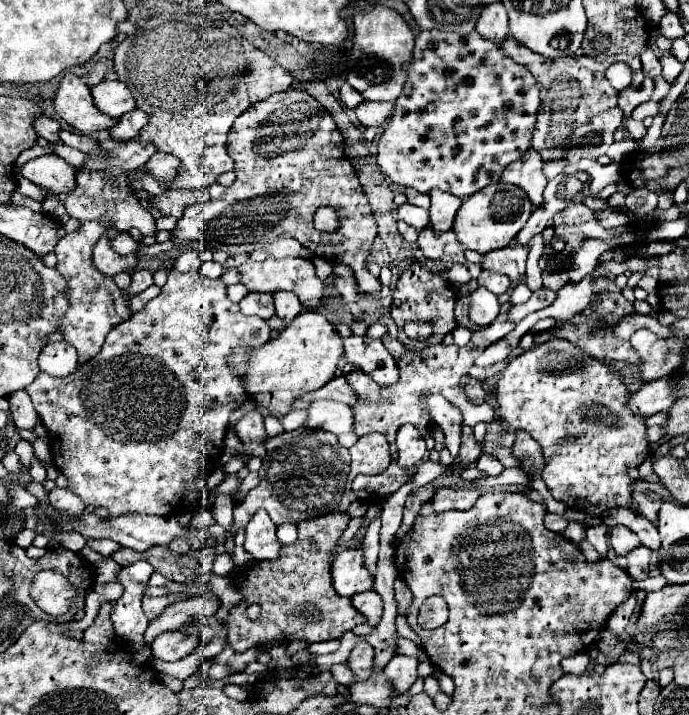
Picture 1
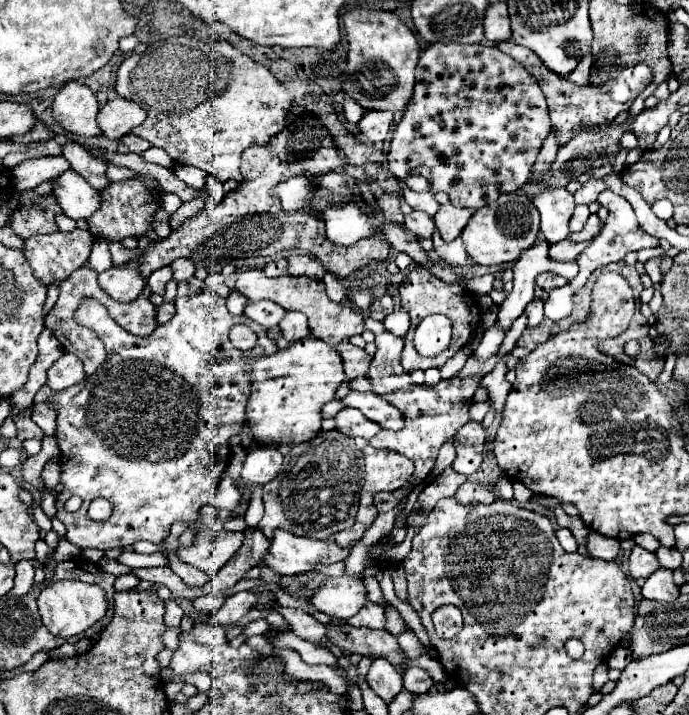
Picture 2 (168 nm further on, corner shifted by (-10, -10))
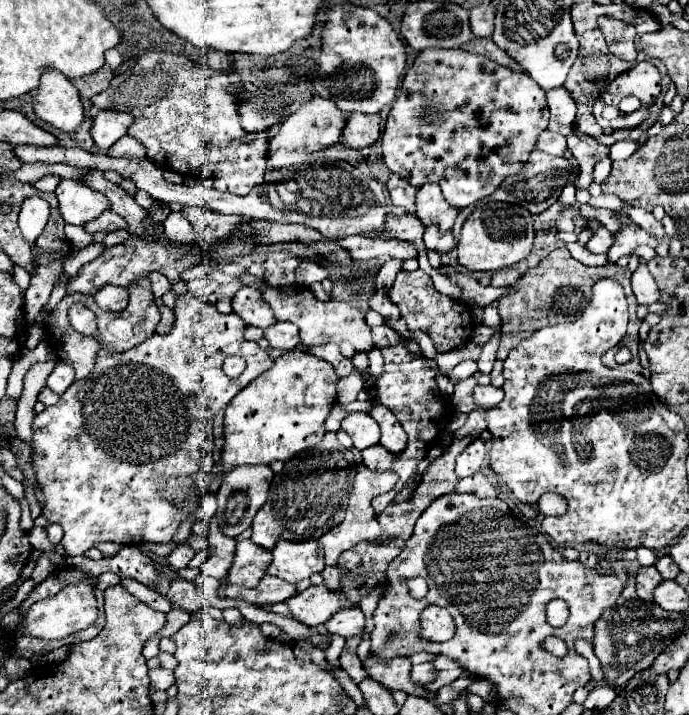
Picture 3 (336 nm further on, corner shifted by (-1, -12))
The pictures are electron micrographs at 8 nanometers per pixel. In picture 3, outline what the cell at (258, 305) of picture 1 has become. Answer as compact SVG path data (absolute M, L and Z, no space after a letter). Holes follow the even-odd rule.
M249 286L241 288L233 298L233 312L239 318L243 318L245 324L263 330L275 324L275 316L271 308L261 300L261 292L257 292L257 288L249 288Z

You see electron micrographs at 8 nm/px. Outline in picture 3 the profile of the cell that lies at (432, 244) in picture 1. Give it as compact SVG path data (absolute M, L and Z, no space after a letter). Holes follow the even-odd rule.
M427 226L427 228L425 228L423 240L425 240L427 250L435 250L435 252L439 252L439 254L443 254L443 256L445 256L445 254L451 254L451 252L455 250L455 238L453 238L453 234L451 234L451 232L441 234L441 232L437 232L437 228L433 228L433 226Z

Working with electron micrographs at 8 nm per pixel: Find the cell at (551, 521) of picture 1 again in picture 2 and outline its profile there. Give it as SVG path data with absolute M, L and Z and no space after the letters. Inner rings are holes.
M560 528L560 530L556 532L556 536L558 536L558 540L560 540L560 544L562 544L562 548L564 548L566 552L576 552L576 550L578 550L578 544L576 544L576 540L574 540L574 536L572 536L570 530Z

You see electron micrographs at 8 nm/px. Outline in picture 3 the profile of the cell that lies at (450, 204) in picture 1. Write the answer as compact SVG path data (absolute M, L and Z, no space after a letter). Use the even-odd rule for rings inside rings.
M427 182L417 192L415 214L425 226L435 224L439 228L439 232L445 234L453 228L455 218L459 216L459 210L445 202L445 198L443 198L441 190L437 188L437 184Z

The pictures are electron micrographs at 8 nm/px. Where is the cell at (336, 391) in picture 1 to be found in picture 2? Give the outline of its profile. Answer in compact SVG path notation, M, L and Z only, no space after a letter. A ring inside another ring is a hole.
M350 392L342 402L346 406L360 410L364 416L378 422L386 430L402 428L402 422L404 422L402 412L396 406L392 406L390 402L382 400L376 392Z

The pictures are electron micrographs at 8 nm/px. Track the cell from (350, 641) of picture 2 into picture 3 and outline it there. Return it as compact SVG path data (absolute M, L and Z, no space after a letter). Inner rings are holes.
M373 652L365 658L363 668L367 670L367 674L371 678L375 678L377 682L381 682L385 688L389 690L403 690L407 694L417 694L423 698L431 698L435 696L433 692L427 694L423 686L415 686L409 680L409 672L411 672L411 660L407 656L397 656L397 658L389 658L383 660L381 656L373 656Z

